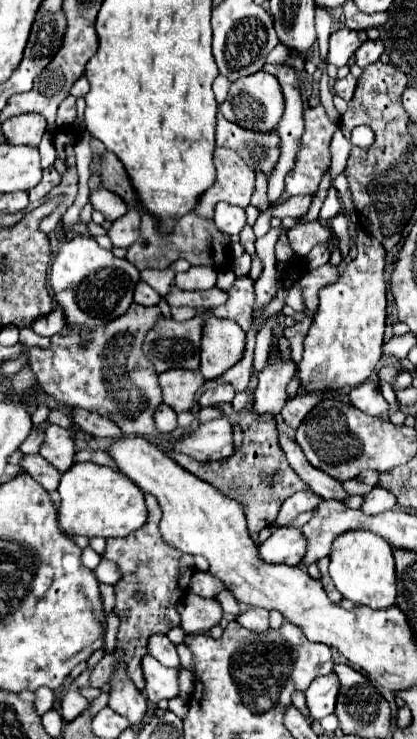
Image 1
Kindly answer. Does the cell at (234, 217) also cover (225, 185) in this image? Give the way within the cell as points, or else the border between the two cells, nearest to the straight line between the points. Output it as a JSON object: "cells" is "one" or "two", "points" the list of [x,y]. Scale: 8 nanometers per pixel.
{"cells":"two","points":[[213,220],[215,207],[217,206],[217,203],[227,202],[236,205],[237,207],[245,208]]}

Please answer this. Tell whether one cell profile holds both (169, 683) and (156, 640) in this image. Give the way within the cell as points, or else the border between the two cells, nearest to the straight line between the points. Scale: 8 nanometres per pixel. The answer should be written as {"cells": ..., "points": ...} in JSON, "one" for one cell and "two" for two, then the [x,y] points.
{"cells":"two","points":[[148,654],[155,657],[155,659],[157,659],[157,661],[159,661],[159,663],[162,663],[165,667],[180,668]]}

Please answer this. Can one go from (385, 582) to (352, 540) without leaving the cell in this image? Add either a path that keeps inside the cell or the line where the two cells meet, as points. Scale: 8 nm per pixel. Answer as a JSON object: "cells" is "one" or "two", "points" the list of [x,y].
{"cells":"one","points":[[367,565]]}

